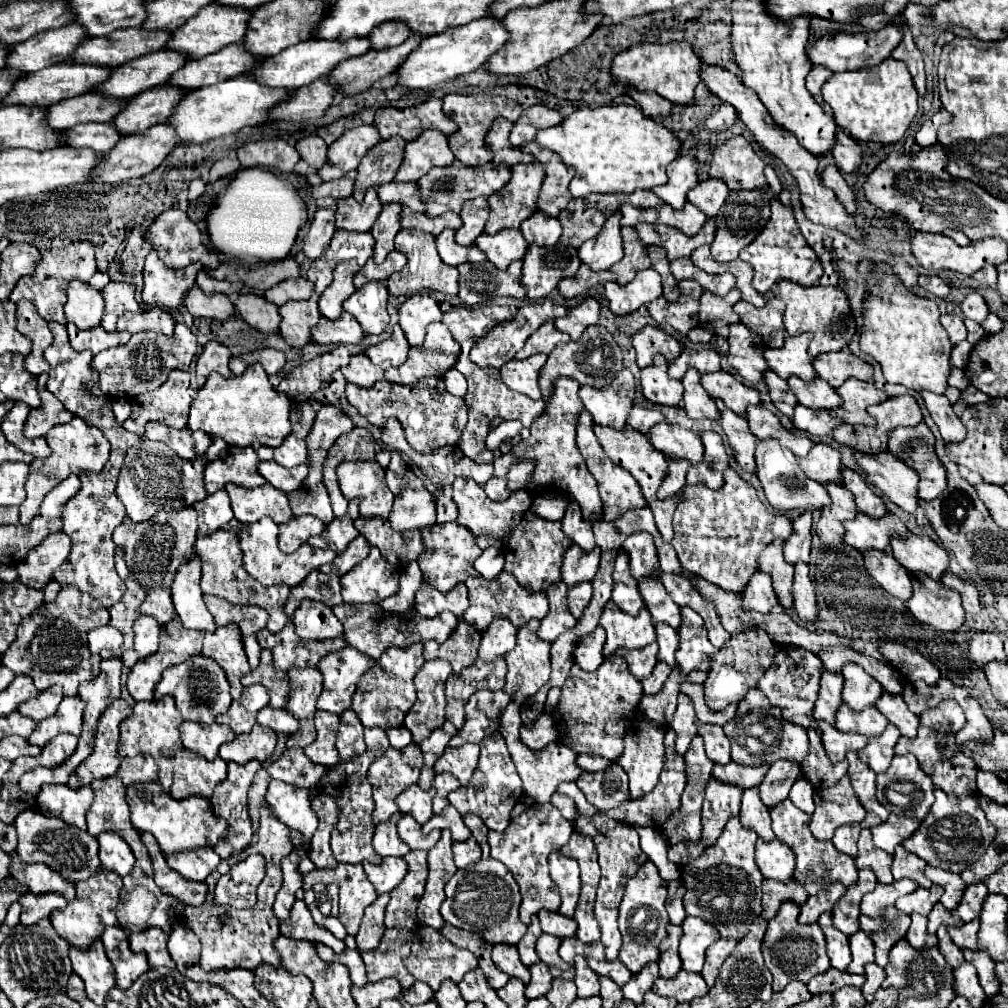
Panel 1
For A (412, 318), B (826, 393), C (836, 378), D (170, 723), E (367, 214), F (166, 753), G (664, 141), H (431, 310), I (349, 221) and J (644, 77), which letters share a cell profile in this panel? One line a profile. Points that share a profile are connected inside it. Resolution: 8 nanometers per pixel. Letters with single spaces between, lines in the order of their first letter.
A H
B
C
D F
E I
G
J

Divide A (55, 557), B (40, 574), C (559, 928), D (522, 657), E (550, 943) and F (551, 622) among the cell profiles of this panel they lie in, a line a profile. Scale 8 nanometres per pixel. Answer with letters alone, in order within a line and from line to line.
A B
C
D
E
F

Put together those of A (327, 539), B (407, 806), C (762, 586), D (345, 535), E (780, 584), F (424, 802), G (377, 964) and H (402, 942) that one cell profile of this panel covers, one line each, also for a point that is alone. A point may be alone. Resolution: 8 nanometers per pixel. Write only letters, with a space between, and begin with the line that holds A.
A D
B F
C
E
G H

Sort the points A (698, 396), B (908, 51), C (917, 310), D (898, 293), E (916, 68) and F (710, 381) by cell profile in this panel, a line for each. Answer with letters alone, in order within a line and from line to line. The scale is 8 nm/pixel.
A
B E
C D
F

